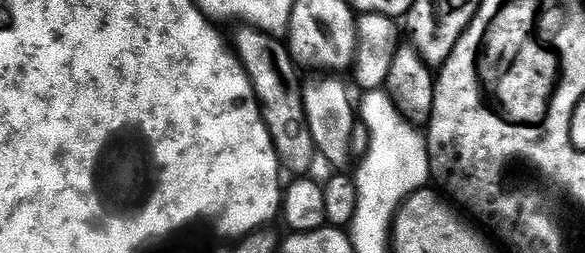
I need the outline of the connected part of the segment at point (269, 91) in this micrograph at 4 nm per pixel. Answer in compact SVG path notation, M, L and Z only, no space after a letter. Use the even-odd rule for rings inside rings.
M237 27L240 28L233 33L232 39L230 35L230 47L244 67L244 72L250 77L276 156L287 170L289 167L293 171L293 176L303 176L311 172L308 170L311 169L312 162L318 159L318 152L304 113L304 93L302 79L296 76L297 64L291 51L277 36L268 35L256 27Z

